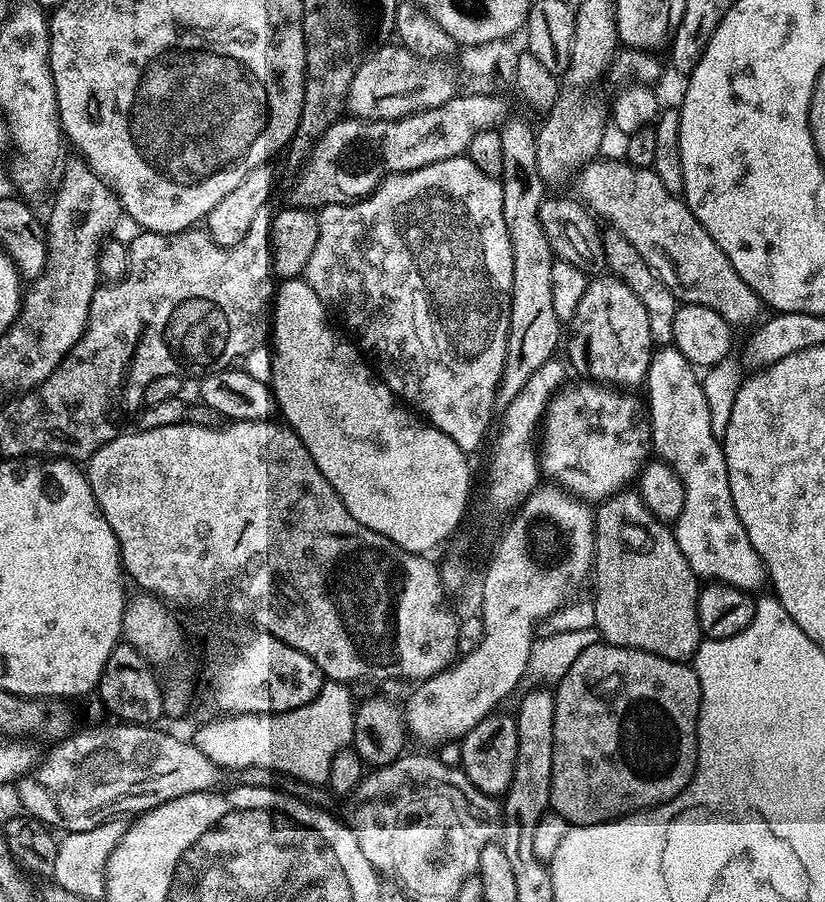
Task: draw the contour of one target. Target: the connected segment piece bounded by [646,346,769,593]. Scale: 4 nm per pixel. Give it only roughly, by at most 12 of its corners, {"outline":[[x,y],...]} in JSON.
{"outline":[[675,346],[646,377],[651,451],[684,491],[678,550],[704,582],[769,583],[734,510],[697,369]]}

